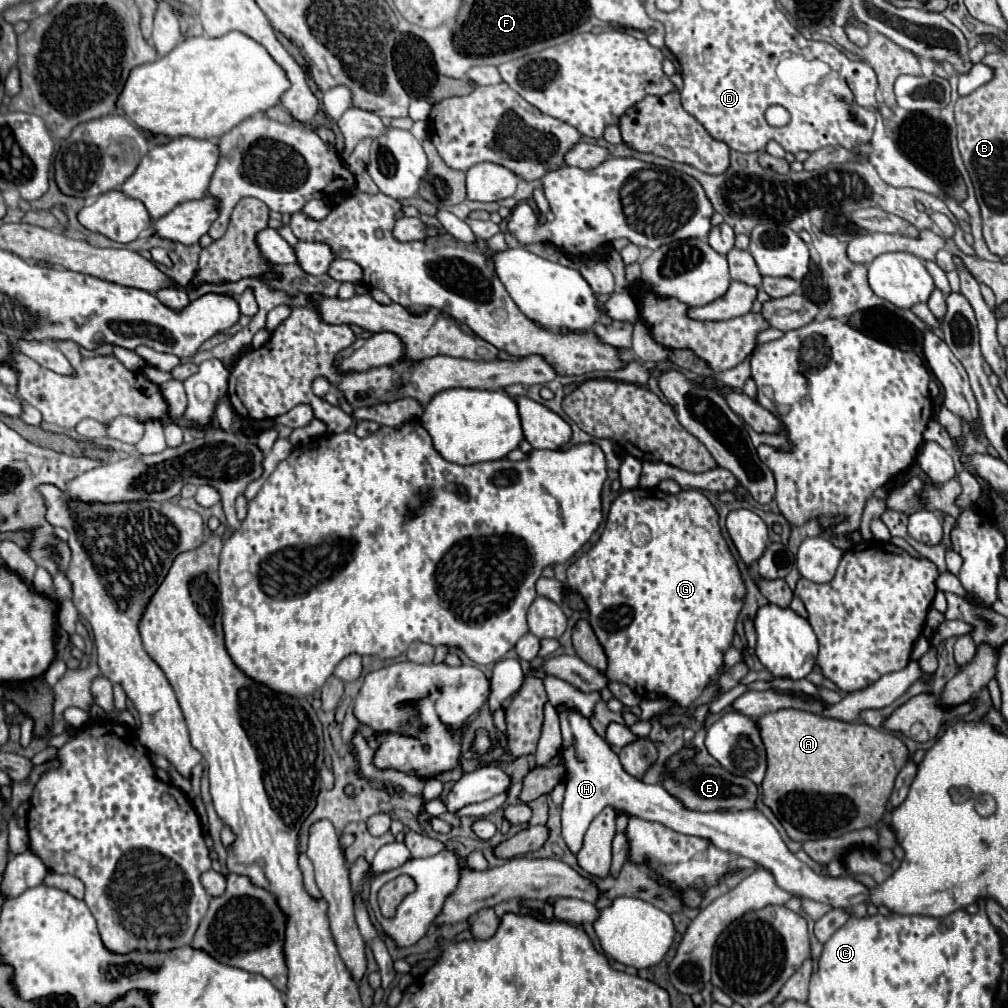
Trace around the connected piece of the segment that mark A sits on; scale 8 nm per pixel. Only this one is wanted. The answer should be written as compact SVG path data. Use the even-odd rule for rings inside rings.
M793 708L769 712L761 716L757 724L761 726L761 738L767 748L767 774L761 784L763 802L777 814L793 840L803 842L823 836L839 836L875 826L883 820L893 782L909 760L909 750L901 738L867 724L843 722Z

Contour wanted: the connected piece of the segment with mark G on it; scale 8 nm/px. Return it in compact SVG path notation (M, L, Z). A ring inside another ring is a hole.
M659 488L623 490L613 500L613 504L611 504L609 518L607 518L607 524L605 524L605 530L603 530L601 538L593 544L593 548L587 554L583 554L579 560L575 560L569 566L569 570L567 570L567 582L561 583L555 578L541 576L537 580L537 584L535 584L535 588L537 588L537 594L539 596L545 596L545 598L549 598L557 604L561 604L563 600L564 589L579 592L583 596L583 600L587 602L589 620L591 620L591 626L595 630L595 636L599 638L599 642L601 642L601 646L603 646L603 650L607 654L607 670L605 670L605 676L609 680L627 684L639 698L645 698L645 700L667 698L667 700L673 700L681 708L691 706L701 696L701 692L705 690L705 686L709 684L709 680L723 666L723 654L727 652L727 648L733 642L735 622L737 622L737 616L741 612L743 596L745 596L745 584L741 580L737 562L733 560L733 556L731 556L731 552L729 552L723 536L721 536L721 528L719 528L719 522L717 522L717 512L711 506L711 502L699 490L683 490L679 494L665 494Z

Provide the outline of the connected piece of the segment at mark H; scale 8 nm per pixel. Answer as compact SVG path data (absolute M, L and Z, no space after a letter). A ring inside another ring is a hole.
M557 706L557 714L561 722L561 734L563 734L561 754L563 754L563 766L565 766L565 800L561 808L561 824L563 824L563 838L573 854L581 850L581 838L589 828L589 822L605 806L619 806L619 810L625 810L633 816L661 822L663 826L681 834L707 838L725 852L735 852L739 856L755 860L757 864L773 872L777 884L783 890L795 896L823 902L835 908L851 908L861 902L867 902L869 888L857 882L851 874L821 876L821 874L815 874L807 864L797 860L797 856L781 840L775 826L759 810L741 810L741 812L689 810L675 796L671 796L661 784L655 784L655 786L645 784L639 778L627 774L619 762L619 756L593 730L589 718L565 706Z

